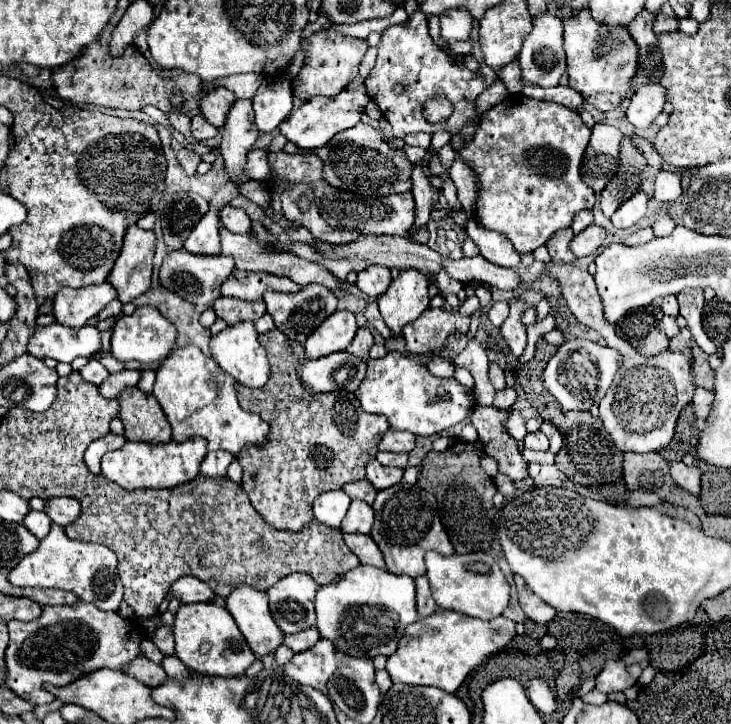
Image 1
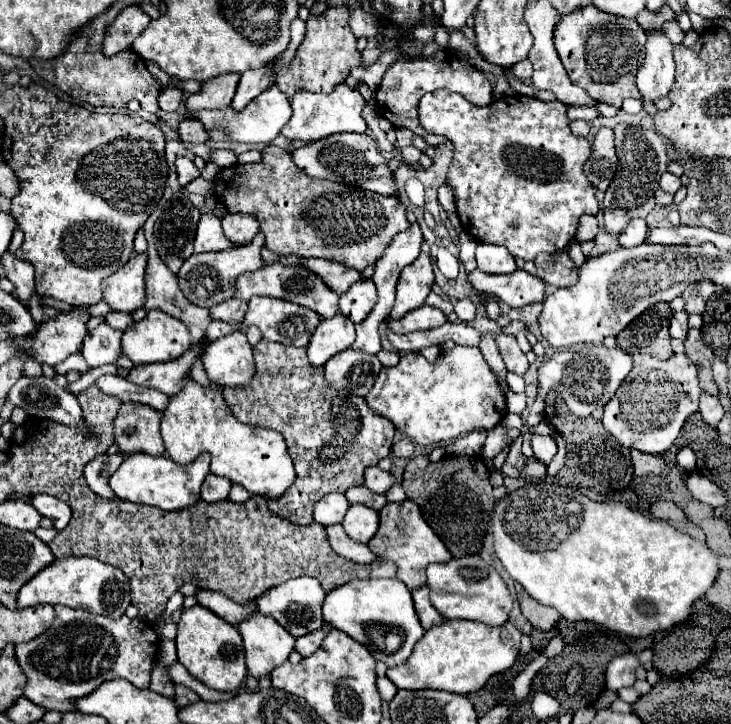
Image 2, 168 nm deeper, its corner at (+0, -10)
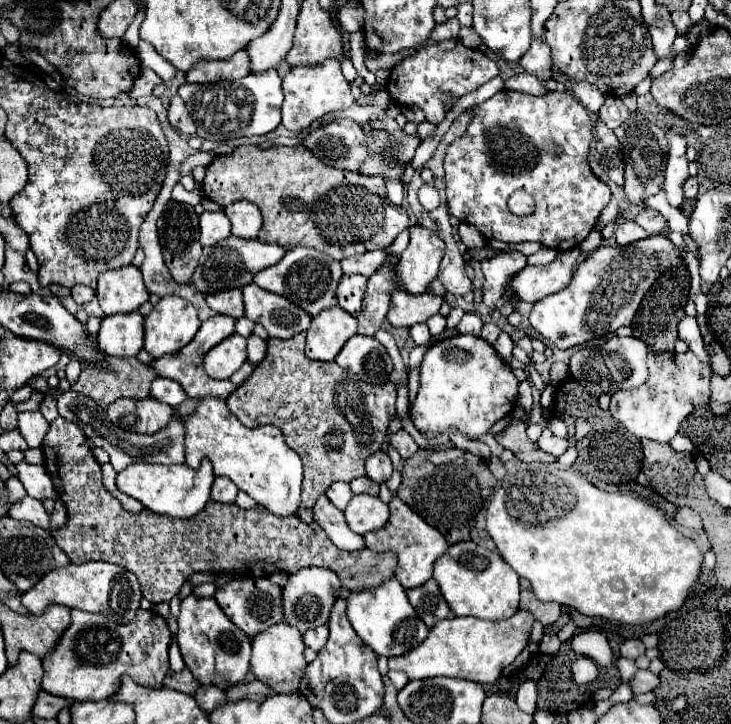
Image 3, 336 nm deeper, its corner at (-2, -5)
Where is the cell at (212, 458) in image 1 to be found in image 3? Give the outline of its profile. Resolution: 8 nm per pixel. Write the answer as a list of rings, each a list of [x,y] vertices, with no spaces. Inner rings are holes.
[[[216,477],[214,485],[212,485],[212,501],[220,501],[220,503],[234,503],[238,495],[238,487],[226,479],[226,477]]]

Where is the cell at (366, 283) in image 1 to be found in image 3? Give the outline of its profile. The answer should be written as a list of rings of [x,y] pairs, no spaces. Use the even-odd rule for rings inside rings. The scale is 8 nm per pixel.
[[[344,275],[340,279],[336,299],[338,299],[338,305],[350,315],[358,315],[362,307],[362,295],[366,291],[366,281],[368,279],[362,275]]]

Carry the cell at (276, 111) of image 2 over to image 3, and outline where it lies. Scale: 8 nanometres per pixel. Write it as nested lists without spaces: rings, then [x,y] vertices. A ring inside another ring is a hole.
[[[276,69],[262,73],[248,73],[242,79],[220,83],[184,83],[178,87],[178,95],[184,99],[194,123],[196,135],[206,141],[222,143],[246,135],[266,135],[280,125],[282,107],[282,79]]]

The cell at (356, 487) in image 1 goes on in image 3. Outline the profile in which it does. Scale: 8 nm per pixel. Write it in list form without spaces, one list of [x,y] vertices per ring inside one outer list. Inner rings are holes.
[[[358,477],[350,481],[350,487],[354,493],[368,493],[368,495],[378,495],[378,483],[374,483],[370,477]]]

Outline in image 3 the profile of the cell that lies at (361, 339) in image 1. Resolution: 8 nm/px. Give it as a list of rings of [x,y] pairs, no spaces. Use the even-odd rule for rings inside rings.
[[[386,267],[368,279],[368,287],[362,299],[362,311],[356,317],[358,333],[374,335],[382,327],[382,321],[386,319],[386,313],[390,307],[392,289],[394,289],[394,283],[390,281],[390,271]]]

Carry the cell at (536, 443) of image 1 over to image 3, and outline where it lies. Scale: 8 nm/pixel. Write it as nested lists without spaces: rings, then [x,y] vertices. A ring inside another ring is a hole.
[[[548,427],[544,429],[542,437],[538,439],[538,445],[540,445],[546,453],[550,453],[550,455],[554,455],[554,457],[560,457],[560,455],[568,449],[568,441],[552,435],[552,431],[550,431]]]

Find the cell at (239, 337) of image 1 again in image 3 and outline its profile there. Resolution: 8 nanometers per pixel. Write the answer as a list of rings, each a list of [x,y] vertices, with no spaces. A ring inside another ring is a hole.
[[[234,333],[208,351],[208,355],[204,357],[204,369],[214,379],[230,379],[230,375],[238,371],[244,361],[246,361],[246,339]]]

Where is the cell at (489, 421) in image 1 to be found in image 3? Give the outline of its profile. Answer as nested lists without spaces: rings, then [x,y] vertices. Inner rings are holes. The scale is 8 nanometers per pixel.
[[[518,421],[516,425],[510,425],[504,429],[504,433],[498,437],[498,443],[506,449],[510,449],[520,461],[534,463],[534,461],[556,461],[552,455],[544,453],[538,443],[530,441],[526,437],[526,423]]]

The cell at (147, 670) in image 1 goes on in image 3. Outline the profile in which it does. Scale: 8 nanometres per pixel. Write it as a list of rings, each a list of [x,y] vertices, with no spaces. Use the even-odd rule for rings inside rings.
[[[182,669],[180,673],[170,671],[168,677],[164,679],[164,687],[176,689],[176,691],[182,691],[182,693],[188,693],[188,695],[194,695],[196,689],[200,687],[200,683],[194,679],[194,675],[188,669]]]

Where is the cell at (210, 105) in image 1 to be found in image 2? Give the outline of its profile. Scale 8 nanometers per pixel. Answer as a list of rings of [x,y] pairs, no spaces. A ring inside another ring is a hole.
[[[224,74],[218,78],[212,78],[204,82],[202,90],[198,94],[186,96],[186,110],[192,120],[198,120],[200,110],[224,110],[236,92],[238,86],[238,74]]]

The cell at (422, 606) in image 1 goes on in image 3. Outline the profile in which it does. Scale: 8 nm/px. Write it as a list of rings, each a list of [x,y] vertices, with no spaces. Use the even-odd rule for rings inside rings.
[[[434,579],[426,581],[424,585],[420,587],[414,587],[408,593],[408,599],[412,603],[412,607],[416,609],[418,617],[428,625],[428,627],[434,627],[436,621],[440,619],[452,619],[454,613],[450,611],[448,603],[444,601],[442,593],[440,593],[440,587]]]

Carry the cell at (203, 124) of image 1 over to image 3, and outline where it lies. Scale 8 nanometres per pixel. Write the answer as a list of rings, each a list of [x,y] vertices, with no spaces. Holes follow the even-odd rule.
[[[172,95],[170,97],[168,119],[170,119],[170,123],[172,123],[174,129],[178,129],[182,133],[188,133],[188,135],[194,135],[196,133],[196,125],[194,125],[190,113],[186,111],[186,105],[182,103],[182,99],[178,95]]]

